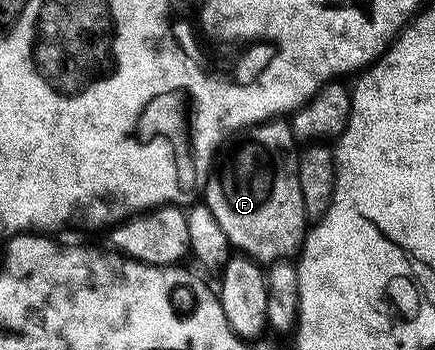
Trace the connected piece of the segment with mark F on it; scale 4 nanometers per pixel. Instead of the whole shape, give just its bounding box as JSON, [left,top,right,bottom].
[203,120,307,264]

